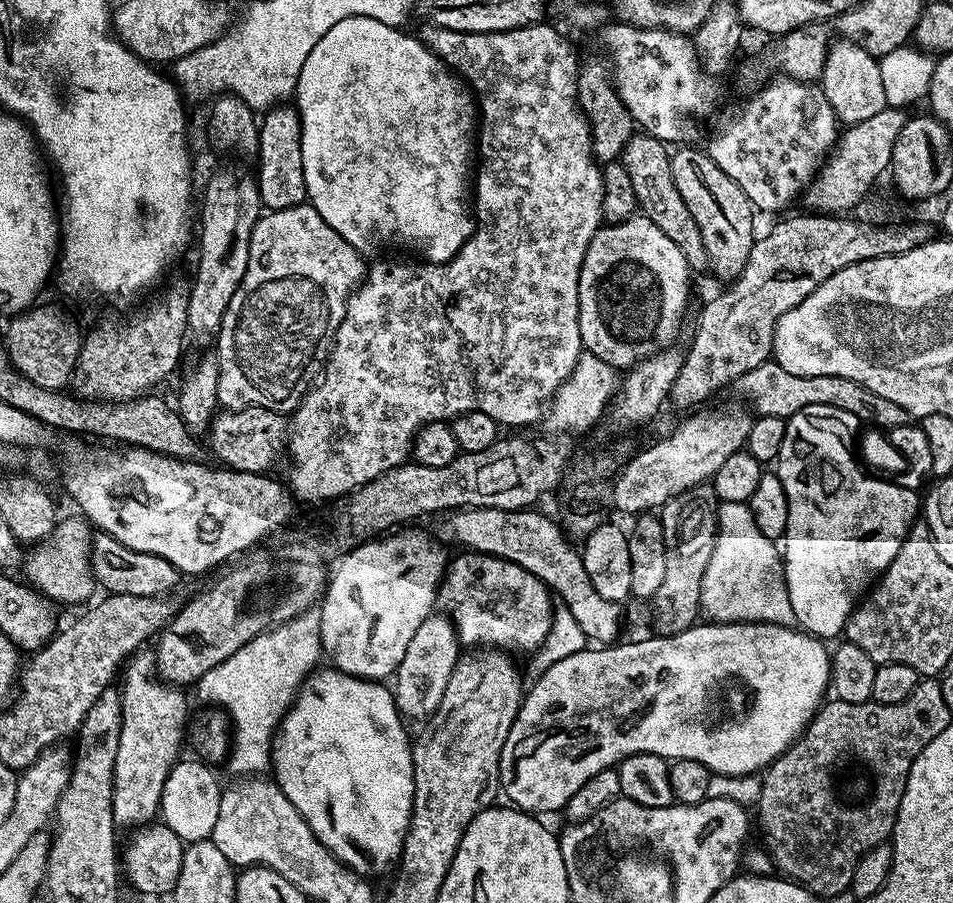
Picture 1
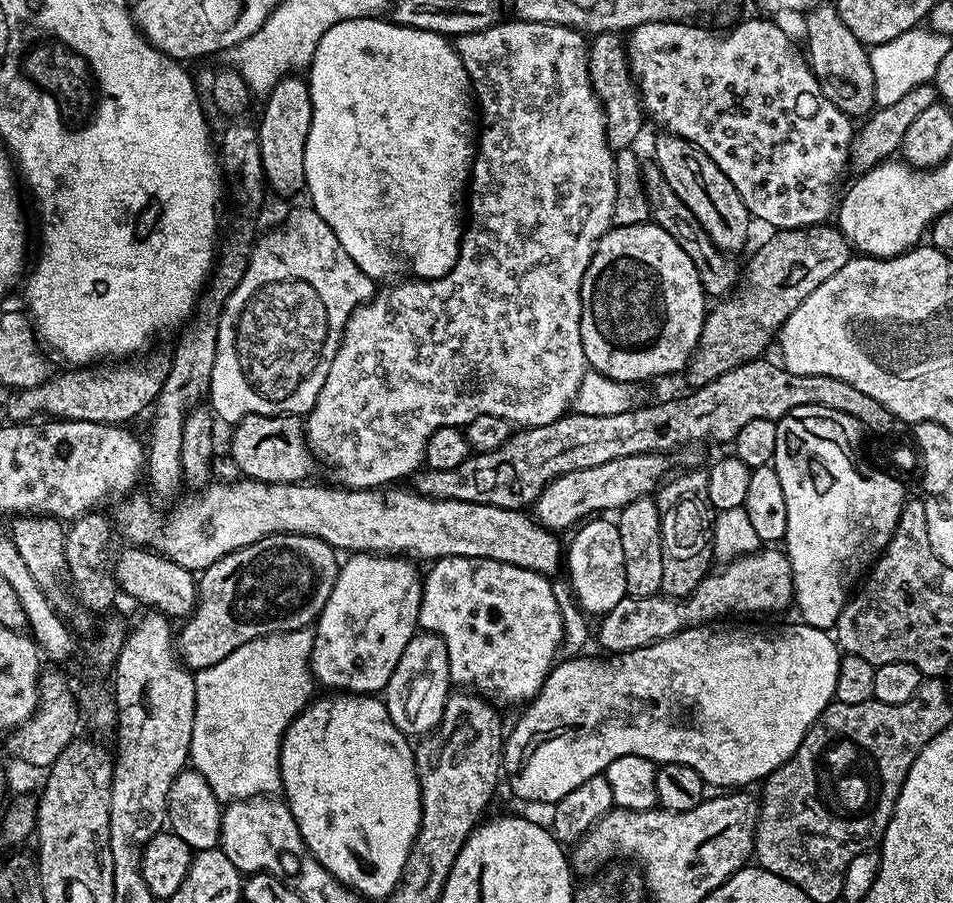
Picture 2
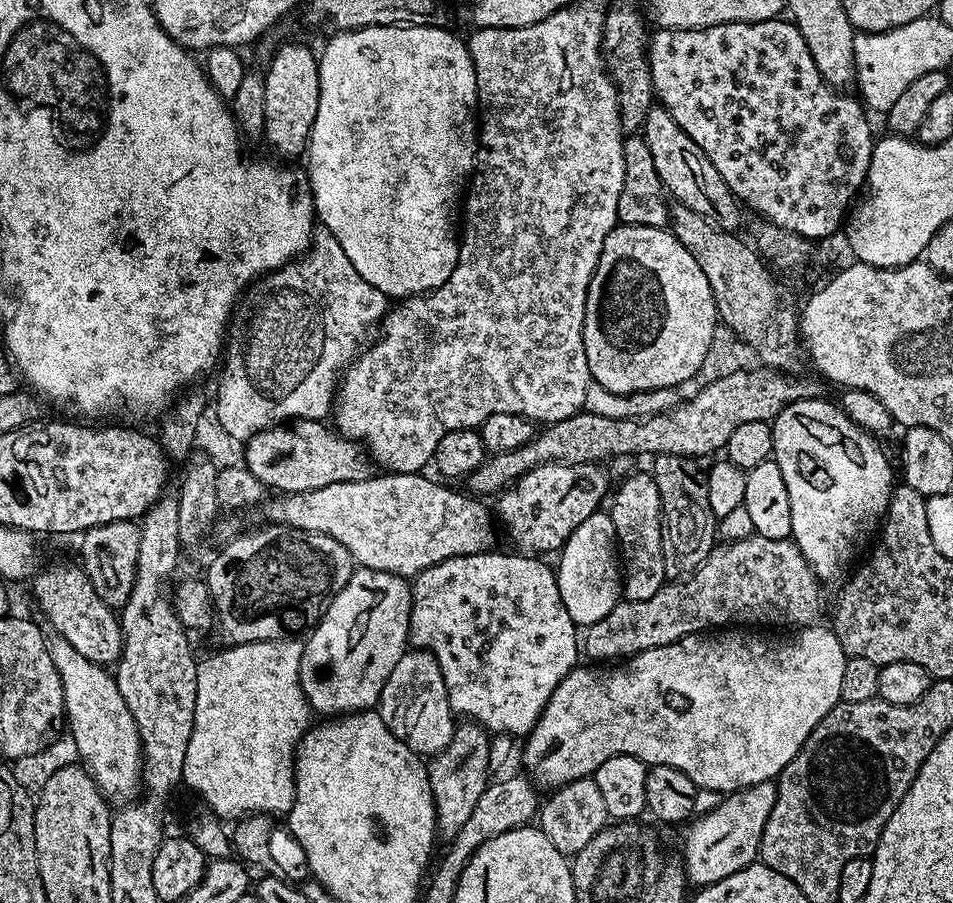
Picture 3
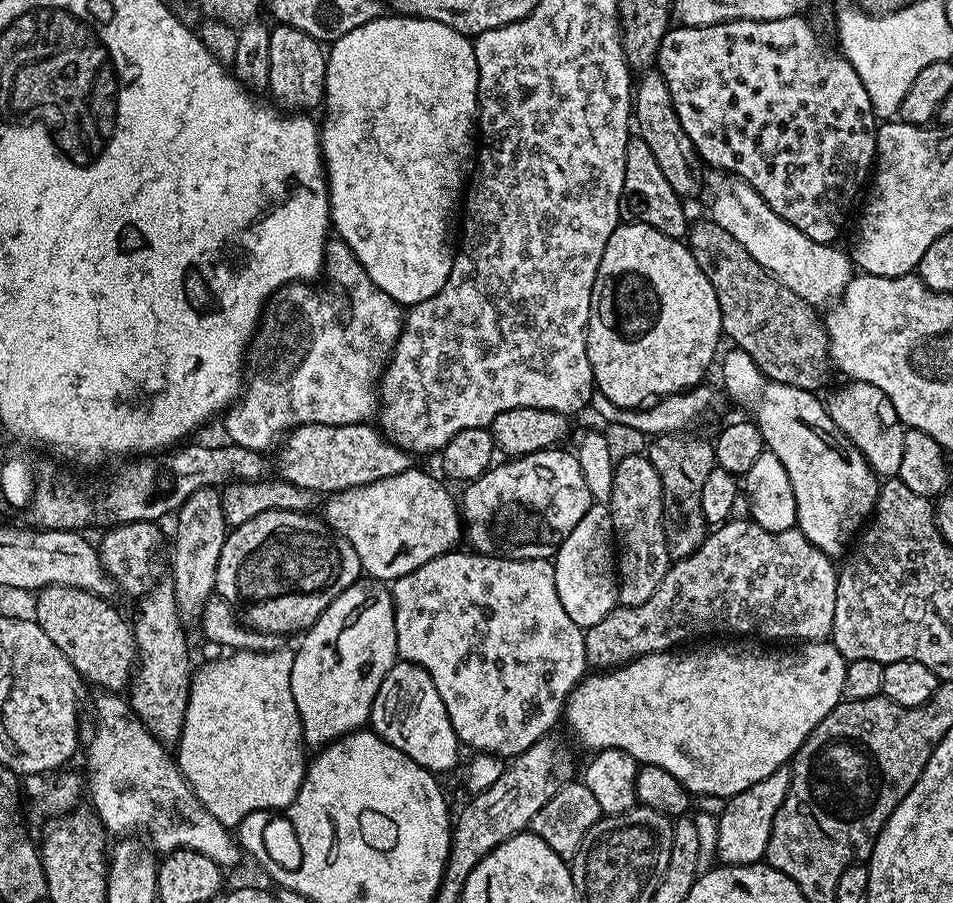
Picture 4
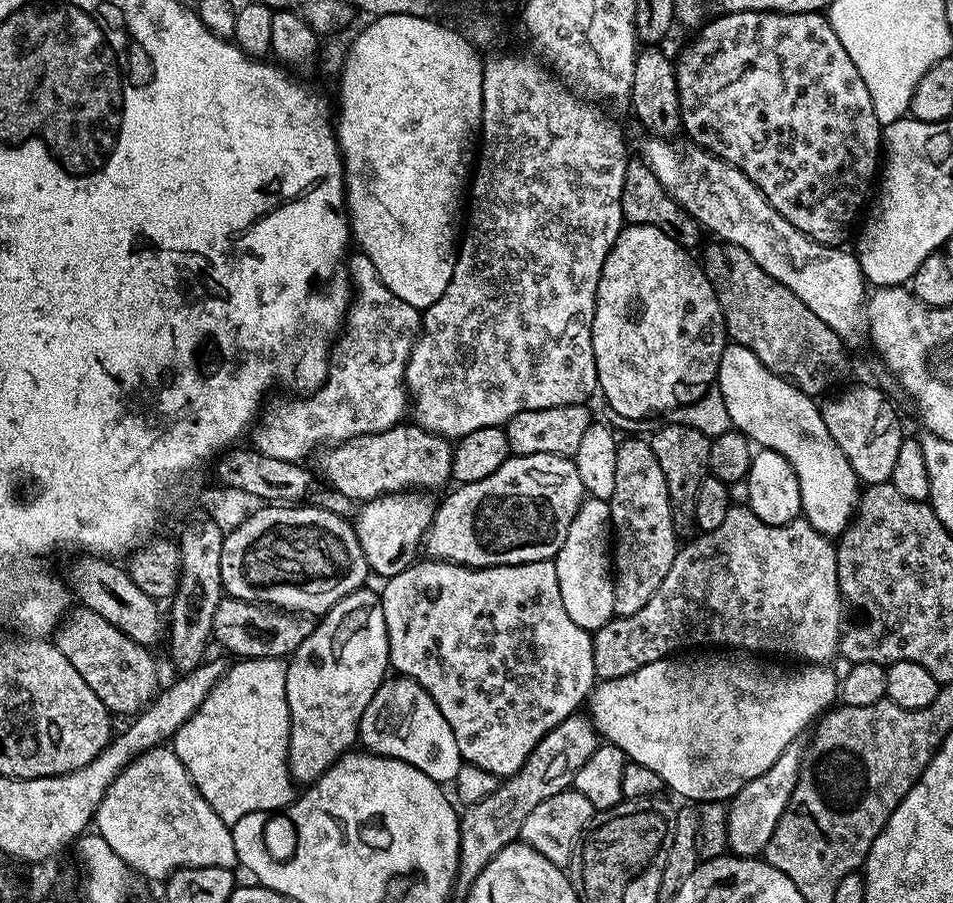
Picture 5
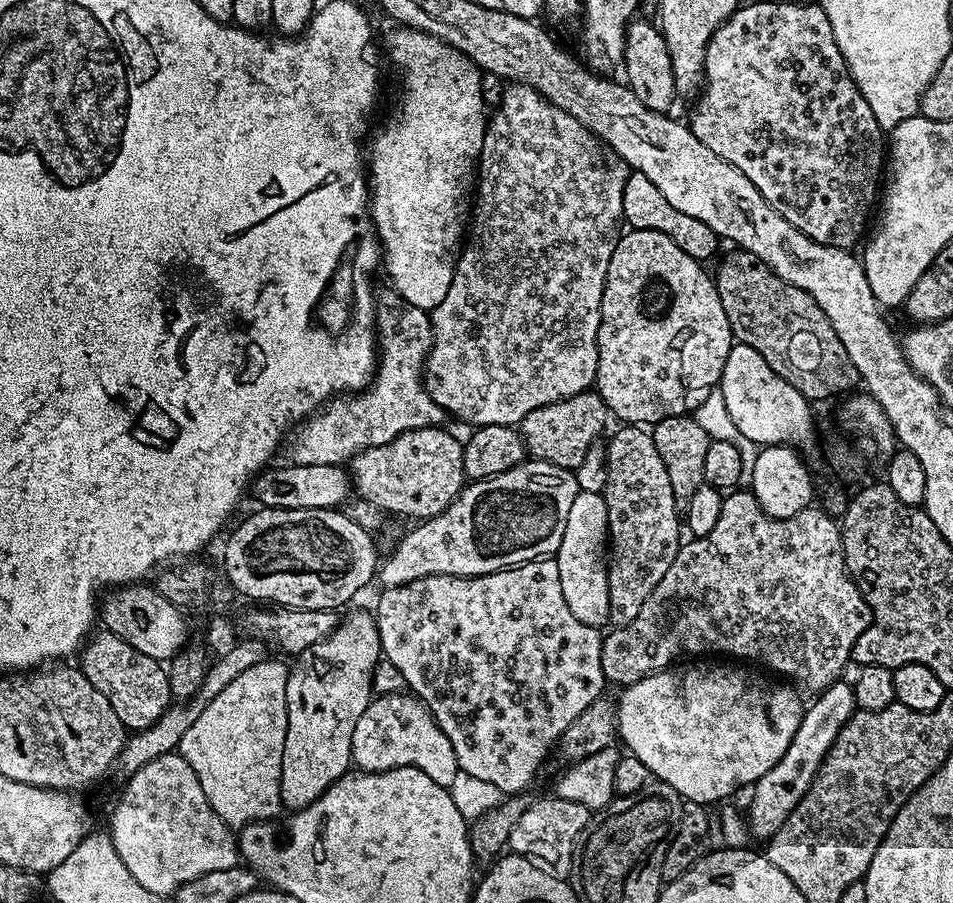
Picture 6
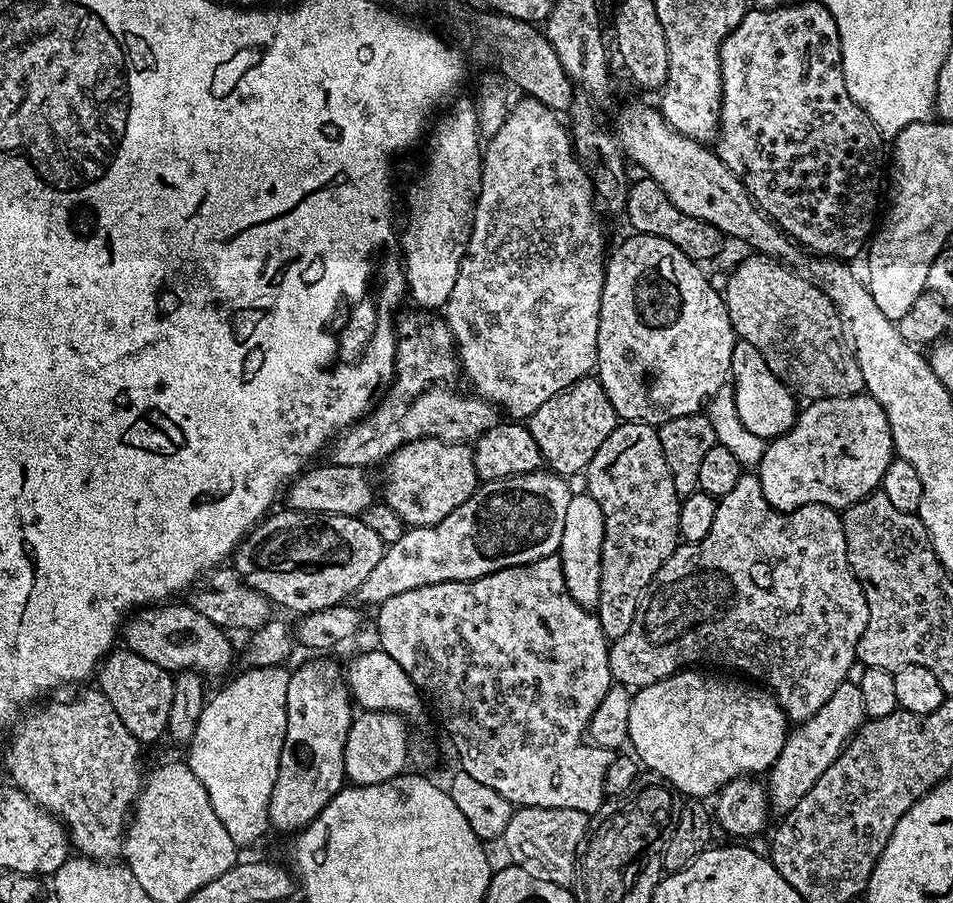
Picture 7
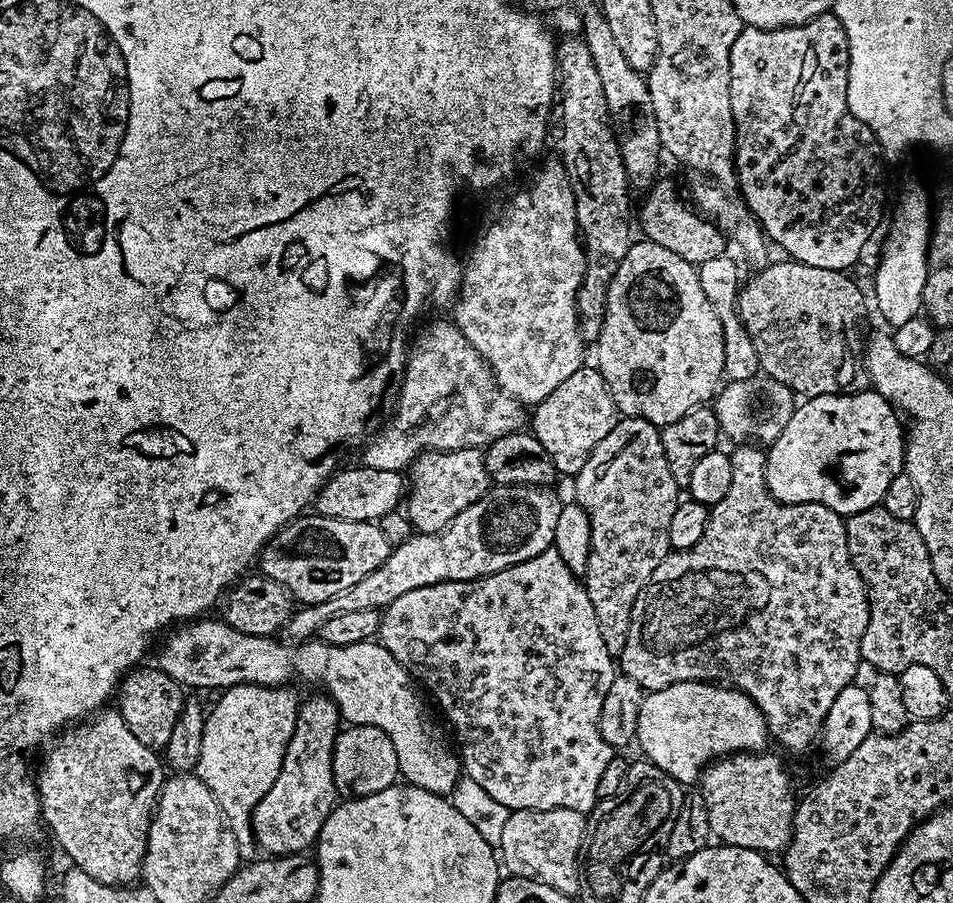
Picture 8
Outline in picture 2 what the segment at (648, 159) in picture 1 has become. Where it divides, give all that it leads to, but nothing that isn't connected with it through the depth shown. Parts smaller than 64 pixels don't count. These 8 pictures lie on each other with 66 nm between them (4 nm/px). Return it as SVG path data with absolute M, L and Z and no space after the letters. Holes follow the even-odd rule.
M654 162L644 164L644 189L648 199L648 215L651 223L666 230L666 234L670 234L670 238L674 238L674 242L678 242L678 246L682 246L682 250L690 254L698 270L698 278L709 297L727 297L737 287L742 276L741 269L739 267L736 269L736 264L732 261L735 259L718 246L714 246L710 234L702 230L702 222L698 222L698 218L690 214L690 206L686 206L686 202L682 202L682 198L678 198L678 194L670 190L670 182L666 182L662 170Z

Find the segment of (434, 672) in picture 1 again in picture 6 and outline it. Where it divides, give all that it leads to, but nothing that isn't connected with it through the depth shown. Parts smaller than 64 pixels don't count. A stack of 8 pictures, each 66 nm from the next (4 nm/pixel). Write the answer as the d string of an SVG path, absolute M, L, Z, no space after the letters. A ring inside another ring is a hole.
M404 690L377 695L368 703L354 730L352 763L362 772L385 772L410 766L430 774L438 786L447 789L451 789L456 773L460 771L450 738L442 734L429 708Z

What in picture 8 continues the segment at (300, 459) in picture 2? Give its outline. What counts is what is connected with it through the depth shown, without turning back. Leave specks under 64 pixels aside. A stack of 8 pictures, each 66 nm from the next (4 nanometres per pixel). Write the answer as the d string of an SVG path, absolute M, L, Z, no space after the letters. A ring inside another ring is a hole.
M481 449L423 452L410 465L410 479L406 484L406 515L417 533L440 532L454 522L454 518L458 518L466 506L474 506L478 498L485 496L489 487Z

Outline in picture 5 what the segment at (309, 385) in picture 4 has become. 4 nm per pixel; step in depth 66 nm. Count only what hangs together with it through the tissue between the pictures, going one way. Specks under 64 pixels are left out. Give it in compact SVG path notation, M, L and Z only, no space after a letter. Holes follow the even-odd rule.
M352 264L346 268L354 295L350 300L346 323L330 349L328 377L324 379L324 385L303 398L276 400L272 405L269 403L262 412L264 424L257 423L254 428L255 451L270 458L300 462L304 460L303 456L310 455L312 451L315 453L321 446L335 446L350 438L385 432L405 419L410 408L410 397L404 382L404 371L412 347L416 344L416 337L422 331L422 312L410 306L410 302L402 302L402 298L395 296L380 281L378 270L370 266L363 267Z

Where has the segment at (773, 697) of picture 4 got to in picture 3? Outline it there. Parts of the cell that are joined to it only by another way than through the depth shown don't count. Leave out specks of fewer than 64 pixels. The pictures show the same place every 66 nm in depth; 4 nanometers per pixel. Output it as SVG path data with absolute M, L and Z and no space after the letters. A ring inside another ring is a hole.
M804 626L793 631L783 640L783 635L759 636L756 630L720 630L715 634L697 634L695 636L683 636L678 642L651 648L638 655L625 659L619 666L608 666L605 672L595 672L592 668L577 666L572 669L550 696L550 702L542 710L538 722L528 733L524 744L524 764L527 775L541 789L555 790L561 784L569 784L571 780L582 780L591 777L606 762L615 756L637 756L639 760L651 766L654 764L665 764L674 766L686 774L695 782L697 789L708 792L720 792L727 794L739 792L741 788L750 788L754 784L761 784L767 780L775 781L780 775L780 771L791 762L798 754L800 747L806 742L806 738L830 714L830 710L835 704L841 703L842 694L842 674L846 670L848 657L845 656L842 646L838 642L836 633L831 627L824 626Z

